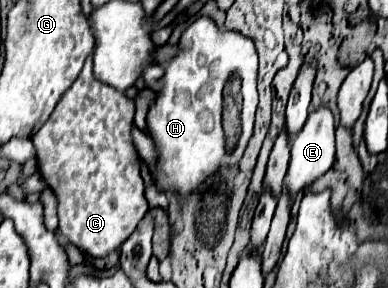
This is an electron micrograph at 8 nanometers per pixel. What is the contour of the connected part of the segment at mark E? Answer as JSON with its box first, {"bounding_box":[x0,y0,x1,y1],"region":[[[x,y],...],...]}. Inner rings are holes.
{"bounding_box":[284,106,334,196],"region":[[[320,106],[308,114],[306,124],[292,140],[292,160],[288,174],[284,178],[290,196],[296,196],[304,186],[312,184],[316,178],[326,174],[334,164],[334,116],[326,106]]]}

